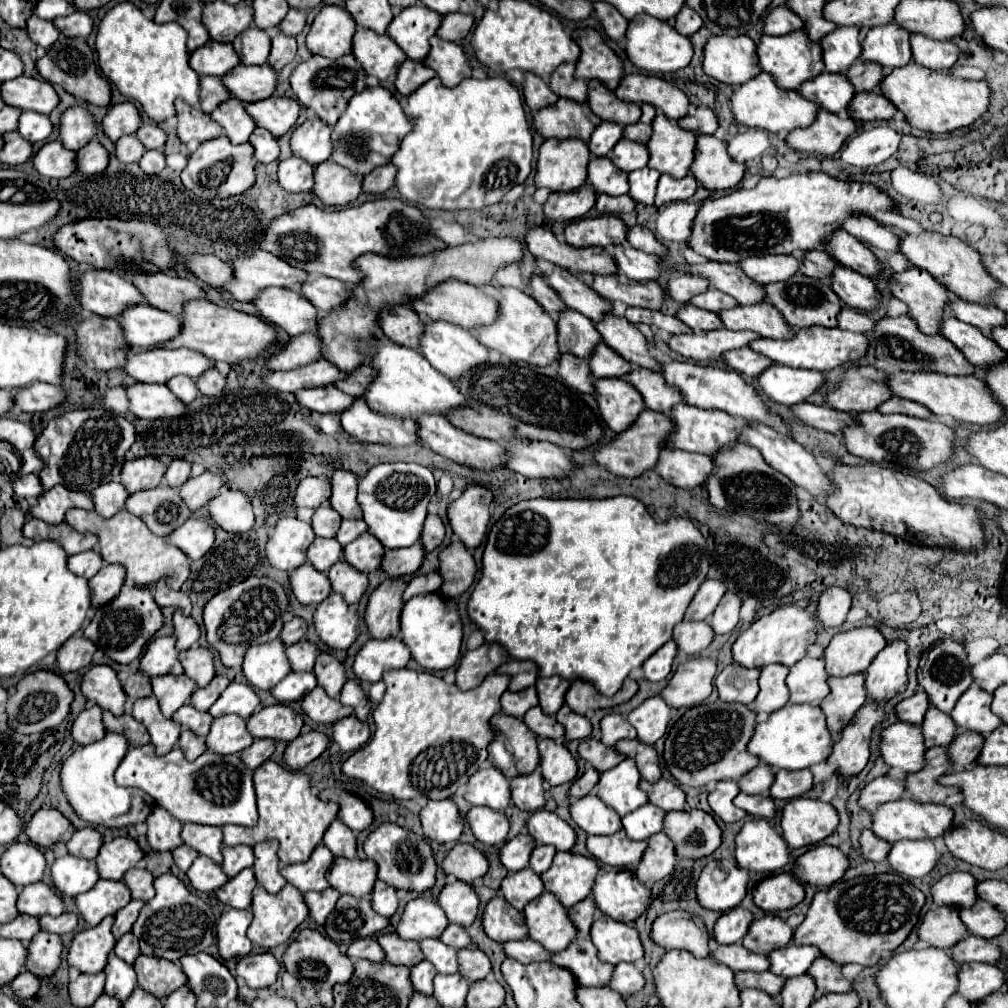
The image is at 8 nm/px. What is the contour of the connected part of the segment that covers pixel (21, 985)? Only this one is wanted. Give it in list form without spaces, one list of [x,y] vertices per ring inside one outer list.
[[[21,972],[9,986],[13,990],[13,994],[19,998],[19,1000],[27,1000],[27,998],[33,998],[39,990],[39,984],[41,980],[31,974],[31,972]]]

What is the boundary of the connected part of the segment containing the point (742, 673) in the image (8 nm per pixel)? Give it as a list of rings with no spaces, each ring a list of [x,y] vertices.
[[[729,664],[717,676],[715,684],[719,690],[719,698],[723,702],[739,702],[751,704],[759,692],[759,670],[757,668],[743,668],[739,664]]]

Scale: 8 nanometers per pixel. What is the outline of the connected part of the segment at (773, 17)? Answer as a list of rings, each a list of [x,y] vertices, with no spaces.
[[[779,6],[767,14],[763,34],[783,36],[783,34],[789,34],[789,32],[801,30],[801,28],[803,28],[801,18],[797,14],[793,14],[787,6]]]

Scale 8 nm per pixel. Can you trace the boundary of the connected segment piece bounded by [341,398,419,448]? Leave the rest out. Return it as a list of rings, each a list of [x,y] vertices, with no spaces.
[[[357,398],[351,408],[341,412],[341,424],[343,430],[355,436],[361,442],[371,444],[383,444],[391,448],[399,446],[411,446],[419,442],[417,430],[419,426],[413,424],[413,420],[399,420],[389,418],[373,412],[363,398]]]

